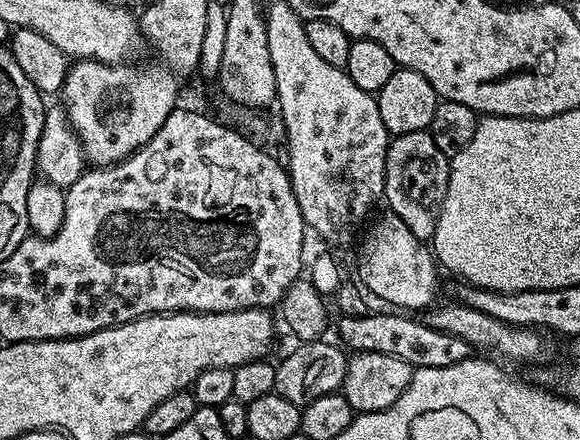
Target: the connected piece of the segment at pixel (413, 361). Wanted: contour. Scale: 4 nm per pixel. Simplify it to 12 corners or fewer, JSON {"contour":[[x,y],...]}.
{"contour":[[407,313],[345,315],[338,342],[445,368],[473,348]]}

